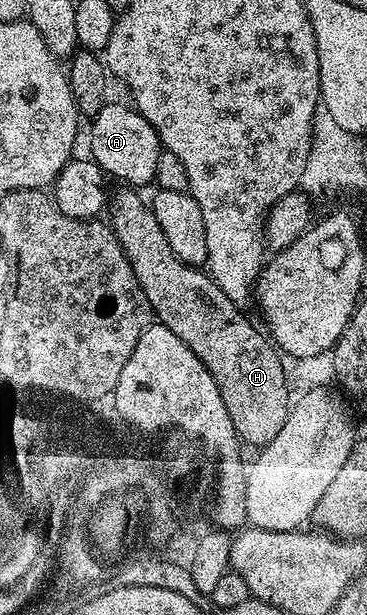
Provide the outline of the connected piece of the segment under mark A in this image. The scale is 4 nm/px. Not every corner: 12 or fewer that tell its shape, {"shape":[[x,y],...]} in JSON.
{"shape":[[127,103],[91,117],[91,159],[121,185],[152,184],[162,145]]}

